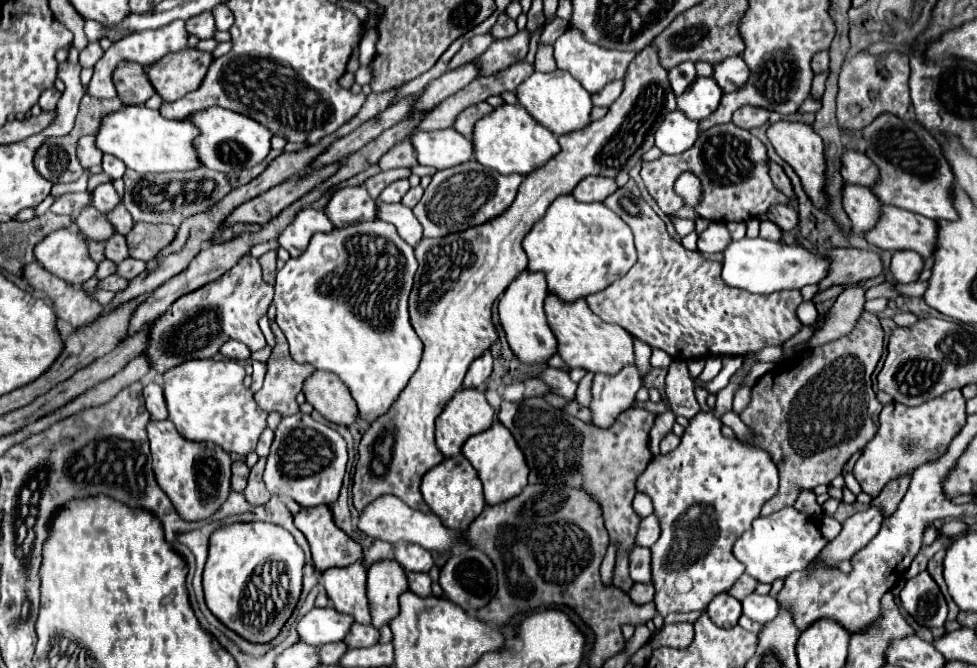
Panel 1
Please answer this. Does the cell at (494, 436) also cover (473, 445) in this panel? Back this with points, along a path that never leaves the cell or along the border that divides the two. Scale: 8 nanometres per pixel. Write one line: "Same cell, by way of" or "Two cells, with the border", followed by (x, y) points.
Same cell, by way of (483, 436)

